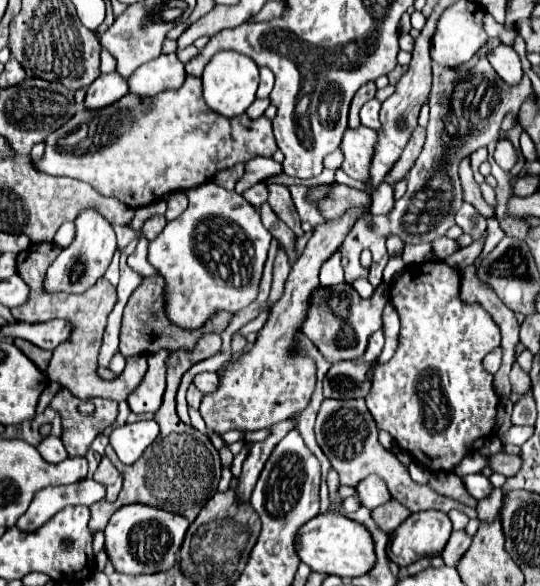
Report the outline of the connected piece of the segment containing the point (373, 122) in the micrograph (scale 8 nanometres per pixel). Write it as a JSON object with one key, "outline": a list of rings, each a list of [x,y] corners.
{"outline":[[[371,98],[371,102],[365,102],[365,106],[361,108],[361,124],[369,126],[373,130],[379,130],[379,110],[381,110],[381,102],[377,98]]]}

